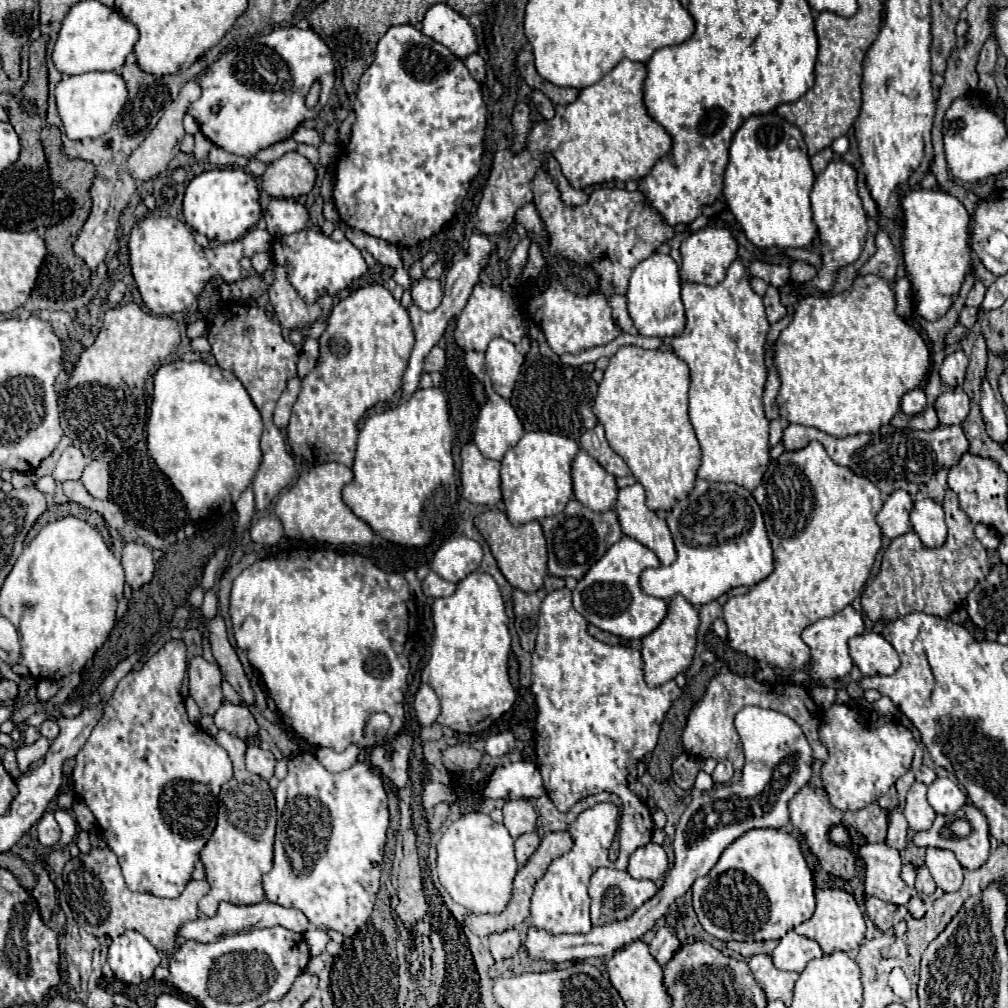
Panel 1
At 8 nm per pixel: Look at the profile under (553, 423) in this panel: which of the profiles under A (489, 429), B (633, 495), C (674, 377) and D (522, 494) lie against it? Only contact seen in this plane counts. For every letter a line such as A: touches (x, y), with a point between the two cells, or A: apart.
A: touches (517, 414)
B: apart
C: touches (593, 404)
D: touches (553, 433)

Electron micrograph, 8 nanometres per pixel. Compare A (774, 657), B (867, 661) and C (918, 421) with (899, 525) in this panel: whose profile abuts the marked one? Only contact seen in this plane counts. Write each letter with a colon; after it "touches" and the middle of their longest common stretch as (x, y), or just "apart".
A: touches (876, 517)
B: apart
C: apart

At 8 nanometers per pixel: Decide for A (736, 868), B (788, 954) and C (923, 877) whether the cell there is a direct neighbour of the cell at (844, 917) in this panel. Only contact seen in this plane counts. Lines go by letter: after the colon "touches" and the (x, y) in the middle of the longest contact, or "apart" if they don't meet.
A: touches (812, 913)
B: touches (811, 939)
C: apart

